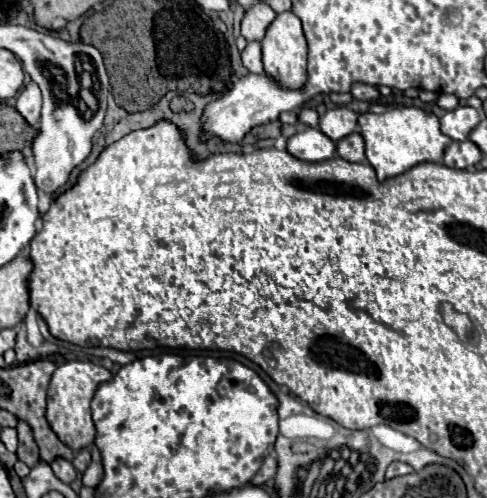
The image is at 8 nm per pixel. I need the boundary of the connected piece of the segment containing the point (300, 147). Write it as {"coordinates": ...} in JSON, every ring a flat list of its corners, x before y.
{"coordinates":[[306,128,288,140,288,152,306,162,320,162,336,156,336,142,332,142,320,128]]}

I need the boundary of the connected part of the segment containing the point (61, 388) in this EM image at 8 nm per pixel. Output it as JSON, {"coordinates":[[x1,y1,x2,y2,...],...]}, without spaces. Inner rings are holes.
{"coordinates":[[70,360,70,362,58,366,56,372,52,374,50,388,48,388,46,420,48,420,50,428,54,430,54,434,58,436,58,440,64,442,74,452,88,448,96,438,94,422,90,416,90,402,92,402,96,388,102,382,108,382,110,378,112,378,110,370,106,370,94,362,78,362,78,360]]}

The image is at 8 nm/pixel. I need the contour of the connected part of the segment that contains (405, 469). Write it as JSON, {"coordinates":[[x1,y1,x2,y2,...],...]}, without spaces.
{"coordinates":[[392,462,392,464,388,466,388,470,386,470,386,480,396,478,396,476,404,476,404,474,410,474,410,472,414,472,412,466,408,466,408,464,404,464,404,462]]}

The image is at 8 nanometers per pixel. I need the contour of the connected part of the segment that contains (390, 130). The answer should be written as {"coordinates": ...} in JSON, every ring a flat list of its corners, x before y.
{"coordinates":[[416,106,404,108,388,108,382,114,362,114,360,116,360,134,366,140,366,158,374,166,378,180,386,180,398,176,420,162,436,162,440,164,444,158,444,150,450,144,450,138,440,132,440,120,424,112]]}

